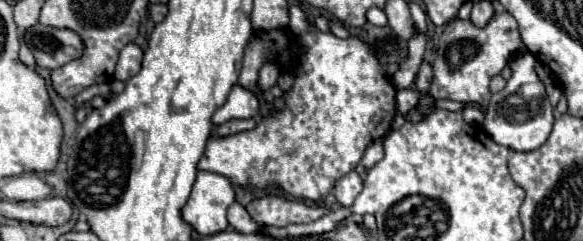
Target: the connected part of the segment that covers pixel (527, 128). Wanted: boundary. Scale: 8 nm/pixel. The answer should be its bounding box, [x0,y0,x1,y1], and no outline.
[484,52,554,152]

